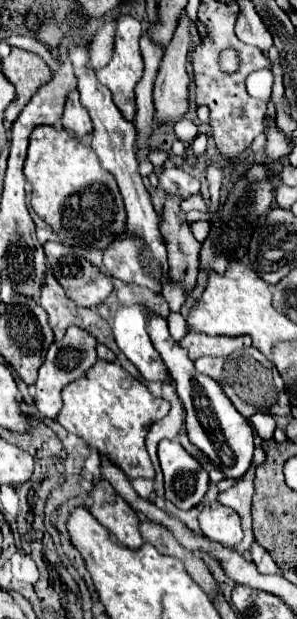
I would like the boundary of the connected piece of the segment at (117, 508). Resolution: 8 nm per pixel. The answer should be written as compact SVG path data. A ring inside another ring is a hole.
M100 479L90 493L90 513L116 537L116 541L128 549L140 549L144 539L140 535L138 513L110 487L108 481Z

